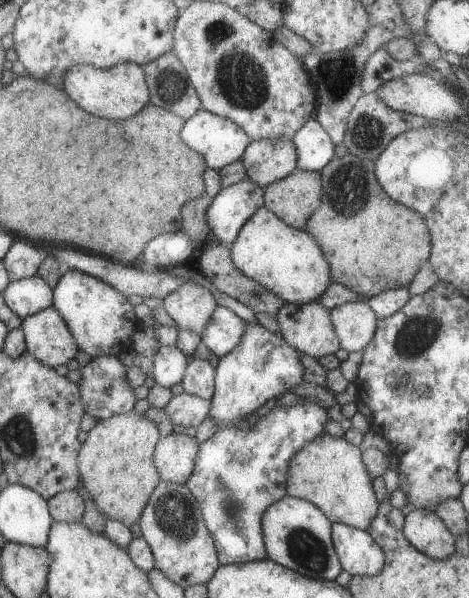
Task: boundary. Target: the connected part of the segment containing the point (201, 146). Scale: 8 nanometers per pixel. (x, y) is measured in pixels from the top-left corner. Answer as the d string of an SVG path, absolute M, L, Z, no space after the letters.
M203 108L184 121L180 130L180 137L191 150L203 157L207 169L215 170L239 161L243 151L252 141L240 126L229 119L211 114Z

